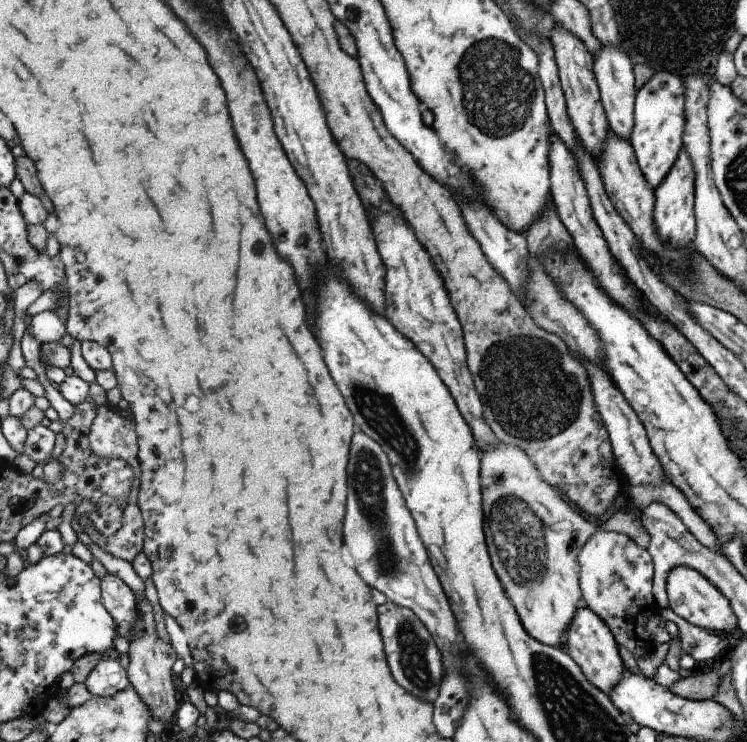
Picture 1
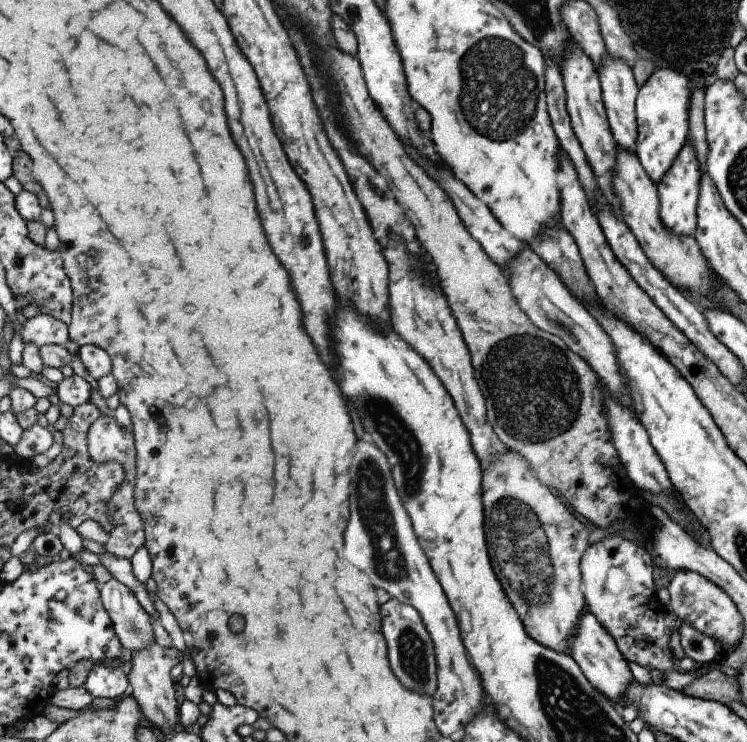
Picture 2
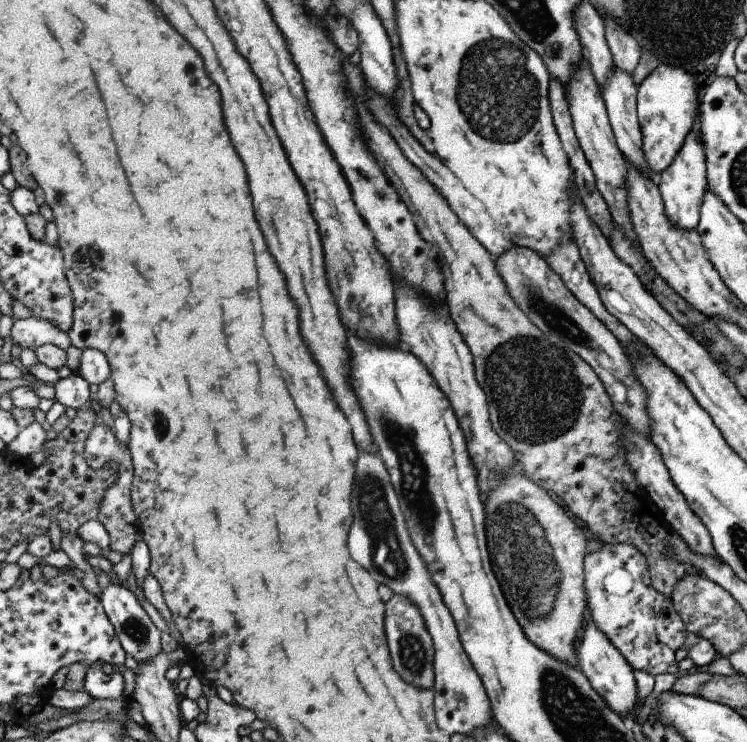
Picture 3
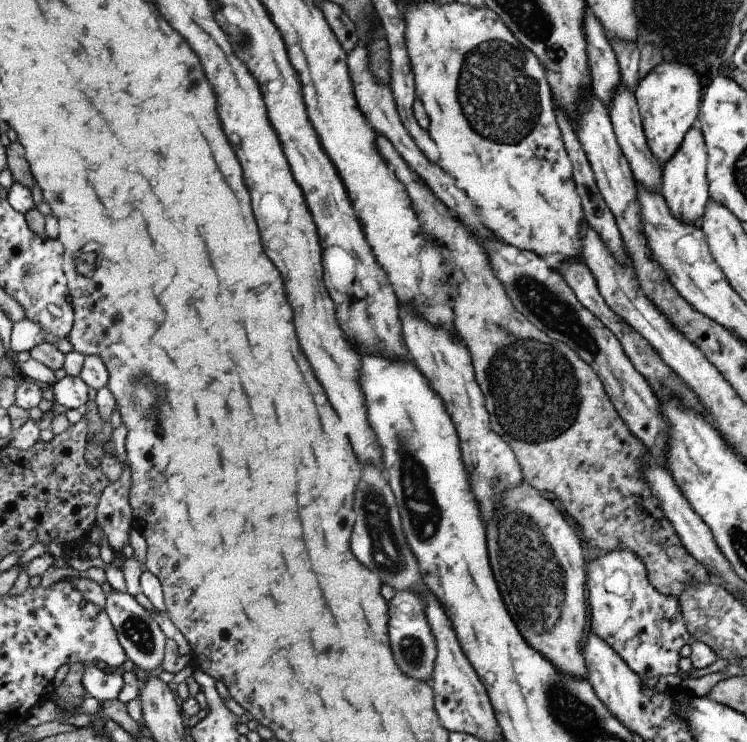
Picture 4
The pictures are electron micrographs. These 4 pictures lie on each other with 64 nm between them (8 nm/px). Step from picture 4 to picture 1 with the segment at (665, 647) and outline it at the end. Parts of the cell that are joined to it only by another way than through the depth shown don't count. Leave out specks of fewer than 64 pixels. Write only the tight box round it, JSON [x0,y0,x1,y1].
[577,532,659,664]

